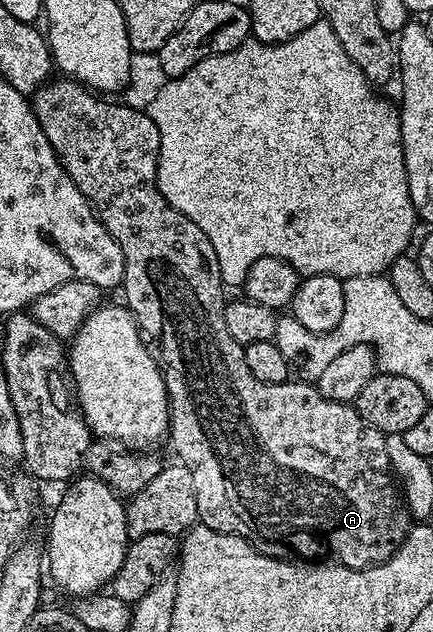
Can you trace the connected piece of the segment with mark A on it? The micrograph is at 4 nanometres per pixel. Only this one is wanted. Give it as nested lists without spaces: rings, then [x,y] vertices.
[[[54,80],[46,81],[34,90],[31,94],[31,107],[33,115],[39,120],[39,128],[43,128],[43,136],[47,136],[47,140],[51,144],[51,148],[55,152],[58,162],[61,163],[62,168],[67,172],[67,176],[71,176],[71,180],[75,184],[75,188],[79,188],[79,192],[83,192],[83,196],[89,201],[90,207],[95,211],[101,223],[107,228],[107,232],[121,245],[123,252],[123,260],[125,261],[125,280],[123,283],[123,291],[125,290],[124,303],[129,307],[133,313],[133,318],[137,321],[137,327],[141,333],[143,344],[147,348],[147,352],[152,358],[157,361],[157,367],[165,376],[165,387],[169,392],[169,423],[171,425],[171,439],[173,438],[173,446],[177,449],[177,454],[180,461],[191,472],[191,480],[195,480],[195,504],[197,505],[197,516],[201,526],[211,528],[215,532],[223,532],[224,534],[237,534],[240,538],[247,538],[250,540],[258,540],[257,538],[285,538],[285,542],[293,550],[301,550],[300,557],[305,560],[313,560],[318,557],[317,554],[321,549],[326,546],[330,550],[332,557],[344,563],[345,566],[355,567],[357,569],[364,569],[367,566],[375,566],[379,562],[385,562],[390,556],[397,551],[405,540],[406,534],[411,529],[411,515],[403,501],[402,495],[399,493],[398,487],[391,481],[391,467],[389,465],[389,457],[387,456],[387,448],[385,447],[386,435],[382,434],[380,430],[376,430],[373,426],[368,426],[364,420],[357,414],[356,409],[352,405],[343,402],[331,402],[320,396],[316,385],[302,382],[300,380],[290,380],[283,384],[263,384],[263,380],[255,380],[255,376],[251,376],[251,371],[247,368],[247,360],[245,359],[245,347],[238,344],[231,336],[231,332],[227,332],[227,324],[225,323],[225,308],[227,305],[226,287],[221,281],[221,273],[219,272],[219,264],[215,256],[215,248],[211,248],[211,240],[205,233],[203,233],[196,224],[187,216],[183,216],[177,209],[170,206],[165,198],[159,192],[157,187],[157,158],[159,157],[159,148],[161,141],[159,140],[159,128],[155,128],[155,120],[149,118],[148,113],[144,109],[133,109],[126,104],[119,104],[113,106],[108,110],[103,103],[100,102],[100,97],[94,96],[86,87],[78,84],[73,80],[61,80],[65,82],[53,82]]]

